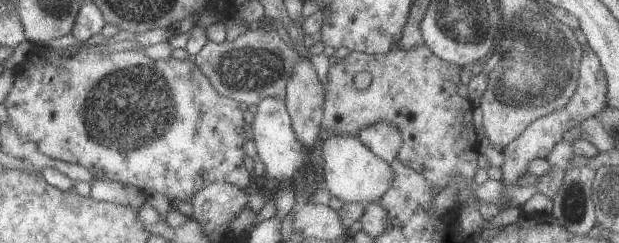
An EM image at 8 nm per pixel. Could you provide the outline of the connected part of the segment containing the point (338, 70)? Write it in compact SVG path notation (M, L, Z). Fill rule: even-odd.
M425 44L409 50L395 46L384 54L367 55L351 51L337 64L329 66L327 84L324 86L325 100L323 100L320 131L322 135L332 133L356 136L359 130L367 126L377 122L391 122L401 136L401 148L397 150L396 160L423 176L436 193L453 182L455 196L451 206L453 212L459 210L460 207L468 206L476 199L469 184L474 182L474 175L478 168L478 139L472 123L473 107L467 99L457 94L460 70L458 65L448 64L434 56ZM361 71L371 76L371 84L367 90L357 90L353 85L353 77Z

